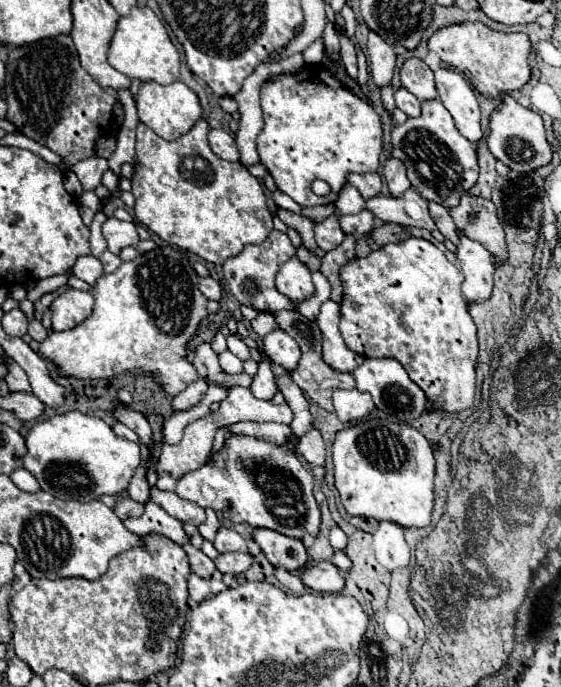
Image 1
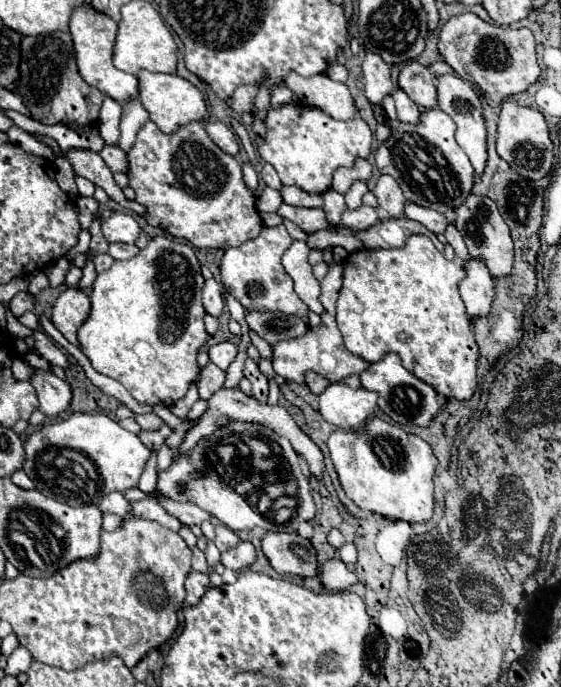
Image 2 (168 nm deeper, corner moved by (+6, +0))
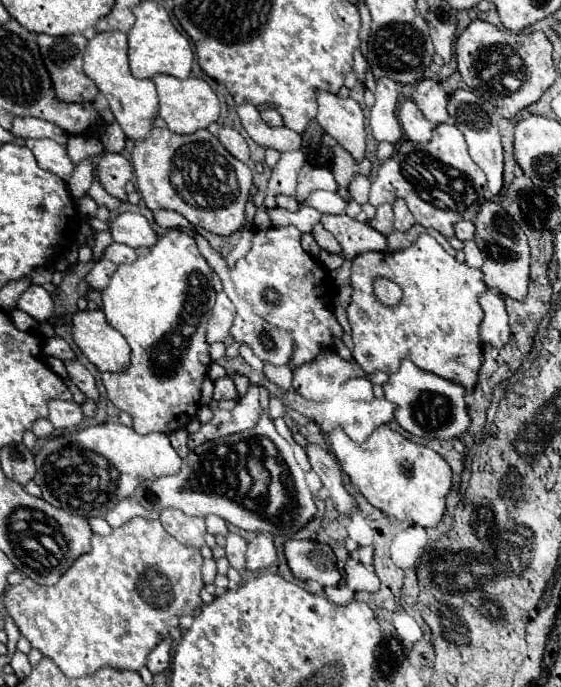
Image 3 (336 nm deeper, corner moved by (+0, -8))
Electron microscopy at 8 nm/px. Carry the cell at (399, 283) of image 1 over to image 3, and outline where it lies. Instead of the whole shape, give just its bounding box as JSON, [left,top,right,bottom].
[348,233,488,389]

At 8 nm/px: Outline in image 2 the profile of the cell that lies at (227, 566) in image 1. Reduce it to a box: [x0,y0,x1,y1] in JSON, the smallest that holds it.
[220,541,256,571]

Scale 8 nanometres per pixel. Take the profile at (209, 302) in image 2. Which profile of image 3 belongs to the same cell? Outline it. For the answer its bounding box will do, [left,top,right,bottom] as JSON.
[206,291,236,345]

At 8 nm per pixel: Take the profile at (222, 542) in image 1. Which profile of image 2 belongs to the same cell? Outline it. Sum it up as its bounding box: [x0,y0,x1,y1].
[214,525,240,551]

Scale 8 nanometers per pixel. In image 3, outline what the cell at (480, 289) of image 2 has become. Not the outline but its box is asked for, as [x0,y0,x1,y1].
[480,289,510,349]

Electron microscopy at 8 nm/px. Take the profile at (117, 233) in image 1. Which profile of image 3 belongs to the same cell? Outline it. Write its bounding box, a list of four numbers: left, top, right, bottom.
[112,213,158,247]

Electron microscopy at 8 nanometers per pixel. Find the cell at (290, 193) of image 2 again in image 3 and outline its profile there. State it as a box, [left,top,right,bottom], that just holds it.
[306,191,348,215]

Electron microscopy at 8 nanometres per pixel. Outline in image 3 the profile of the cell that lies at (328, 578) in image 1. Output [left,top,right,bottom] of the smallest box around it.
[344,557,380,593]

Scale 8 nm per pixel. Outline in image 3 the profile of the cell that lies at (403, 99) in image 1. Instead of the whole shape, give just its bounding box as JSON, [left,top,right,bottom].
[398,99,434,143]

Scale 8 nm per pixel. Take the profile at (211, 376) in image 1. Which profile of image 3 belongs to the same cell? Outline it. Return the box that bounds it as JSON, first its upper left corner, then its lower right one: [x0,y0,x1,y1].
[214,377,238,401]

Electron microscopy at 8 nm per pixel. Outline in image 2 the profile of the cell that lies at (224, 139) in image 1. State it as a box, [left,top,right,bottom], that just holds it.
[206,123,238,157]

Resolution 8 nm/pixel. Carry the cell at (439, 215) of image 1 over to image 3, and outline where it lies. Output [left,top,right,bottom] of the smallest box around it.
[464,241,482,267]

